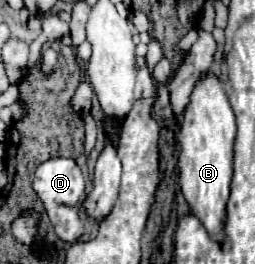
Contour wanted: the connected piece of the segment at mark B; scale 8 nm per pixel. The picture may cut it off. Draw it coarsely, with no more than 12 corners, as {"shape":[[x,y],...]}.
{"shape":[[205,72],[177,136],[191,212],[221,240],[235,116]]}

